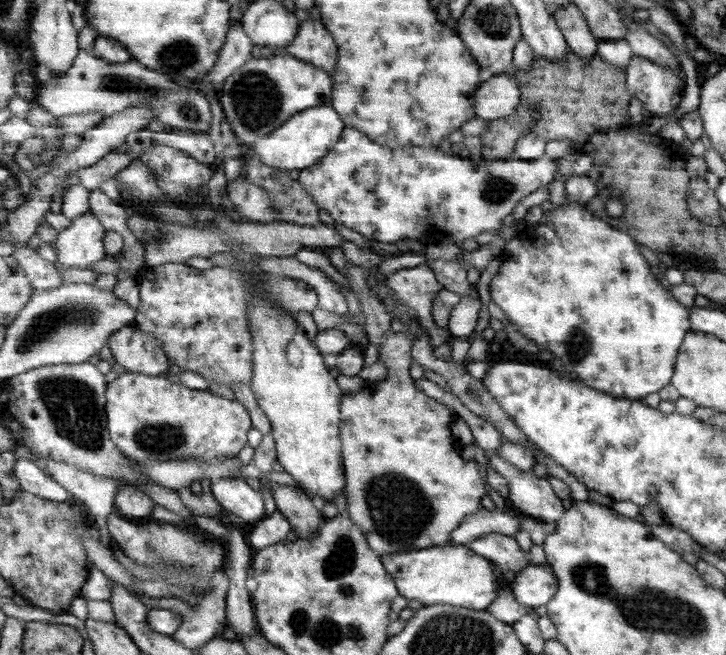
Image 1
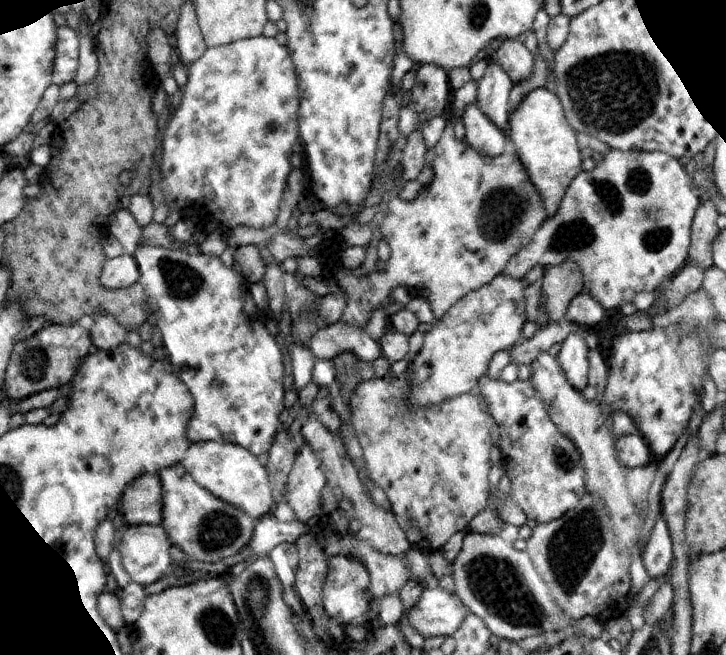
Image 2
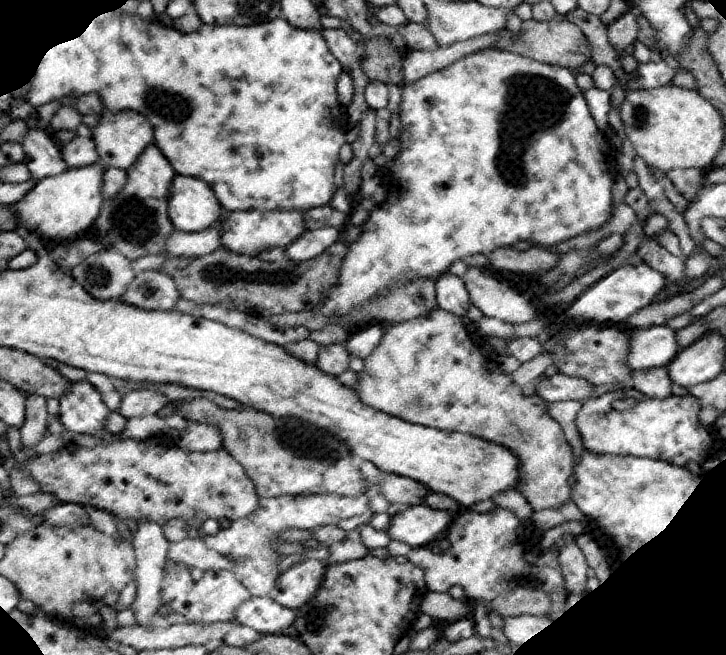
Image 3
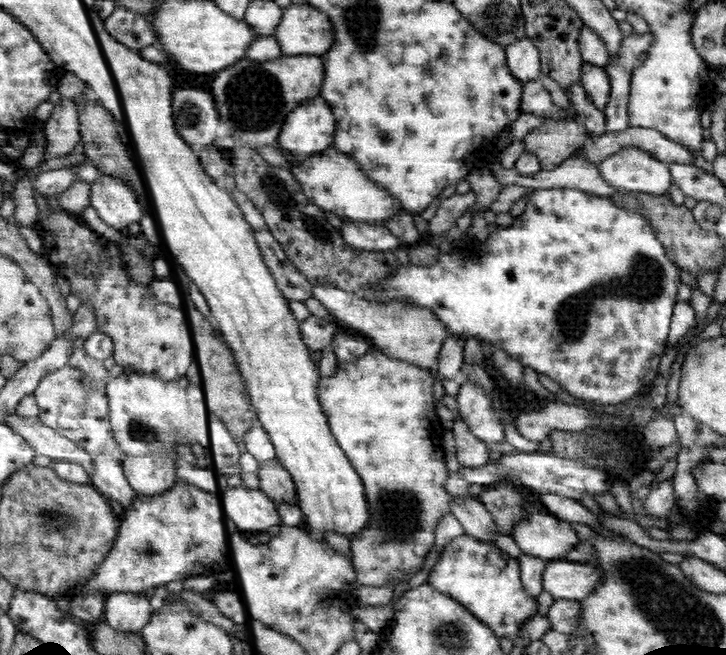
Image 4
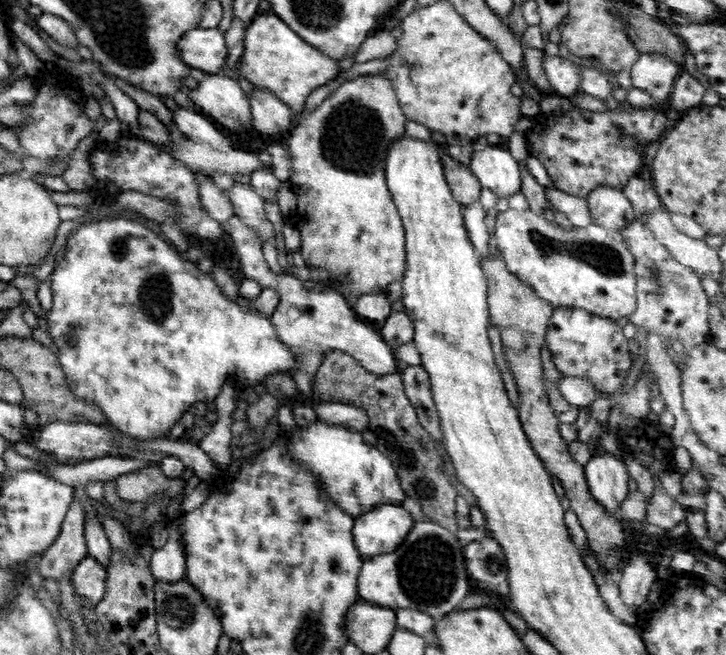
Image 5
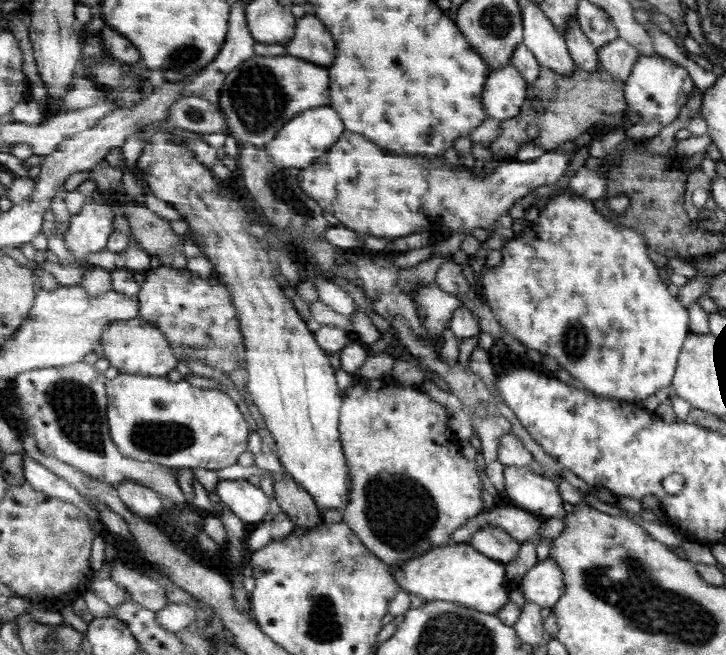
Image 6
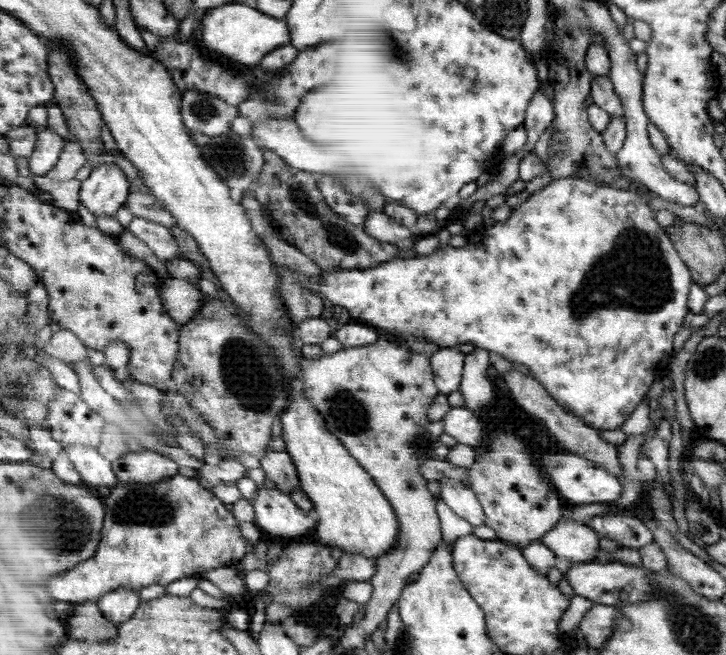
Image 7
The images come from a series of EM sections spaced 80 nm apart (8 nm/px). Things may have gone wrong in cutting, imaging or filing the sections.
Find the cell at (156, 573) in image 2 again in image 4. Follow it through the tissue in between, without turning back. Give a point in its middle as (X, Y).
(263, 16)

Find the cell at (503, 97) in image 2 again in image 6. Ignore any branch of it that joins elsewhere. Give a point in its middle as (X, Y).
(494, 544)

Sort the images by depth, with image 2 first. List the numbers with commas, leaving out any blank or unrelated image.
2, 1, 6, 5, 4, 3, 7

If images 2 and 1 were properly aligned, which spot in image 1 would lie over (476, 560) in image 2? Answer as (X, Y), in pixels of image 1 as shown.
(105, 314)

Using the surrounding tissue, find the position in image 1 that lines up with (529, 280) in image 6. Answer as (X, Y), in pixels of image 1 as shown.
(529, 280)

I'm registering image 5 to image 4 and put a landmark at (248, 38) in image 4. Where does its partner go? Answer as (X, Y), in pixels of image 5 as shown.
(422, 633)

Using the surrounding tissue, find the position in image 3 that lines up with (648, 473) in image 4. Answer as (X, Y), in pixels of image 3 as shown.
(674, 238)

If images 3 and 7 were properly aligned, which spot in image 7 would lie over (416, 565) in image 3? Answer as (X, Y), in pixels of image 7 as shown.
(241, 538)

